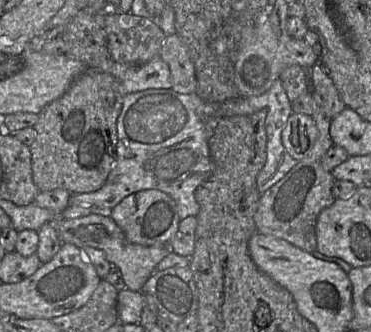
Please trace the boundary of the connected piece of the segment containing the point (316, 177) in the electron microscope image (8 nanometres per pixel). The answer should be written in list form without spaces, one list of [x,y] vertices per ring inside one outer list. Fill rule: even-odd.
[[[314,103],[312,115],[318,130],[318,138],[310,154],[296,165],[277,183],[261,194],[254,214],[256,232],[283,239],[308,252],[317,250],[315,227],[319,214],[333,204],[332,193],[335,182],[331,172],[326,171],[321,160],[326,152],[334,146],[330,136],[331,118],[327,117]]]

